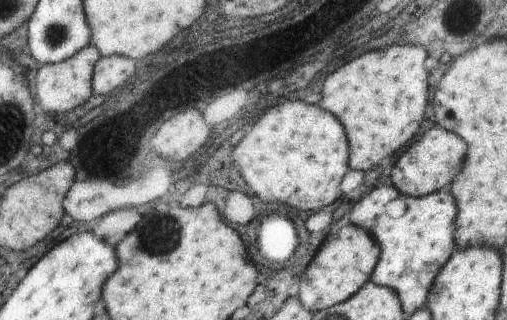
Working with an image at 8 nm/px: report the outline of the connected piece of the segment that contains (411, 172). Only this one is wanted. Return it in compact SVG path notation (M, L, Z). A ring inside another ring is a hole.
M439 126L431 127L417 142L413 142L394 164L391 171L392 185L401 194L410 197L424 197L447 189L462 169L466 152L467 144L459 136Z

